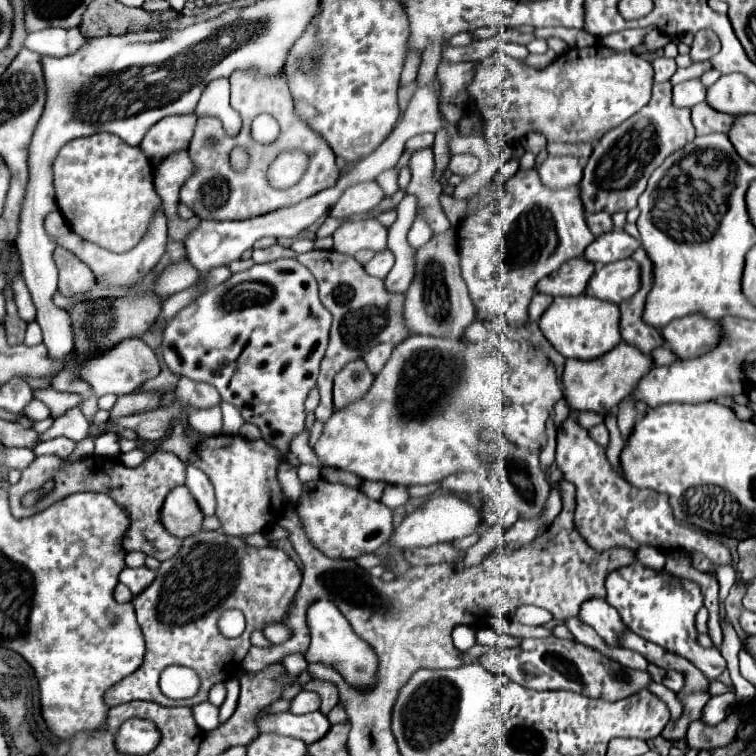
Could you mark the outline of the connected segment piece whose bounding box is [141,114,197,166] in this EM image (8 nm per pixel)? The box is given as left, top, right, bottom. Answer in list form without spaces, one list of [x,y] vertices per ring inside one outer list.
[[[195,114],[191,116],[169,116],[167,120],[161,120],[147,132],[143,138],[143,152],[153,162],[153,166],[159,166],[159,162],[177,150],[187,150],[189,140],[195,130]]]

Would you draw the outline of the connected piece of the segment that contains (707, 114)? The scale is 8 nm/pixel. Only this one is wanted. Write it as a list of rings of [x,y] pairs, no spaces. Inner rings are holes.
[[[703,101],[691,110],[691,120],[697,136],[713,134],[713,132],[729,132],[733,128],[737,116],[725,114],[711,108],[706,101]]]

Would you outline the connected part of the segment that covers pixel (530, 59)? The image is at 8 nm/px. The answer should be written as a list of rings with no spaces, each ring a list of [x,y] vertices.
[[[547,50],[545,54],[529,54],[527,56],[527,64],[531,64],[533,68],[545,68],[547,64],[551,64],[555,60],[555,52],[553,50]]]

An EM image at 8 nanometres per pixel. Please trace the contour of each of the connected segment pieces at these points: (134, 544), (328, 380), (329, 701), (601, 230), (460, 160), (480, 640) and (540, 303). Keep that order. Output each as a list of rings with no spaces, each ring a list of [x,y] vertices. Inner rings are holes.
[[[155,452],[141,466],[135,466],[135,468],[127,468],[117,458],[87,456],[85,460],[79,460],[79,462],[67,462],[67,460],[61,460],[59,456],[39,456],[23,470],[21,480],[9,488],[9,502],[11,502],[11,512],[13,512],[15,518],[27,518],[27,516],[43,512],[53,502],[57,502],[57,500],[61,500],[65,496],[77,494],[77,492],[87,492],[87,490],[105,492],[117,504],[123,504],[123,508],[127,508],[129,516],[131,516],[131,528],[129,528],[129,532],[127,532],[127,536],[123,540],[123,548],[127,552],[131,552],[131,550],[143,552],[143,554],[153,556],[159,562],[163,562],[163,560],[169,560],[171,556],[175,556],[179,552],[181,540],[171,536],[165,530],[165,526],[161,522],[161,506],[165,502],[165,496],[175,486],[179,486],[183,482],[185,482],[185,464],[175,454],[169,454],[169,452]],[[47,480],[55,482],[53,492],[49,492],[35,506],[23,508],[21,506],[23,494],[29,492],[29,490],[41,488]]]
[[[275,244],[271,248],[253,250],[251,258],[255,264],[271,262],[275,258],[293,258],[293,260],[301,262],[315,276],[315,280],[319,284],[319,298],[321,298],[323,306],[333,316],[333,324],[331,324],[331,332],[329,332],[329,346],[327,346],[325,358],[321,360],[321,374],[317,380],[321,402],[315,410],[315,418],[319,422],[327,422],[331,418],[331,414],[335,412],[333,410],[333,392],[331,392],[335,374],[343,366],[347,366],[349,362],[363,358],[373,346],[383,344],[383,342],[397,346],[409,336],[407,326],[403,324],[403,300],[405,300],[405,296],[385,292],[383,280],[365,274],[363,266],[355,258],[343,256],[335,250],[311,250],[305,254],[297,254],[291,248]]]
[[[307,682],[303,686],[305,690],[313,690],[321,696],[321,712],[323,714],[329,714],[333,706],[337,706],[337,692],[335,692],[335,686],[333,684],[327,684],[327,682]]]
[[[607,212],[589,214],[589,216],[587,216],[587,228],[591,230],[593,236],[601,236],[601,234],[605,234],[605,232],[611,232],[611,230],[613,230],[611,216],[609,216]]]
[[[455,154],[451,158],[449,170],[453,174],[459,174],[459,176],[467,178],[467,176],[471,176],[471,174],[475,174],[479,170],[479,160],[475,156],[471,156],[471,154]]]
[[[479,628],[475,638],[477,638],[477,644],[485,644],[489,648],[497,646],[497,632],[493,628]]]
[[[537,294],[535,300],[531,302],[531,308],[529,308],[529,316],[531,316],[531,320],[533,320],[533,322],[539,322],[541,314],[551,306],[551,302],[553,302],[551,296],[547,296],[547,294]]]

